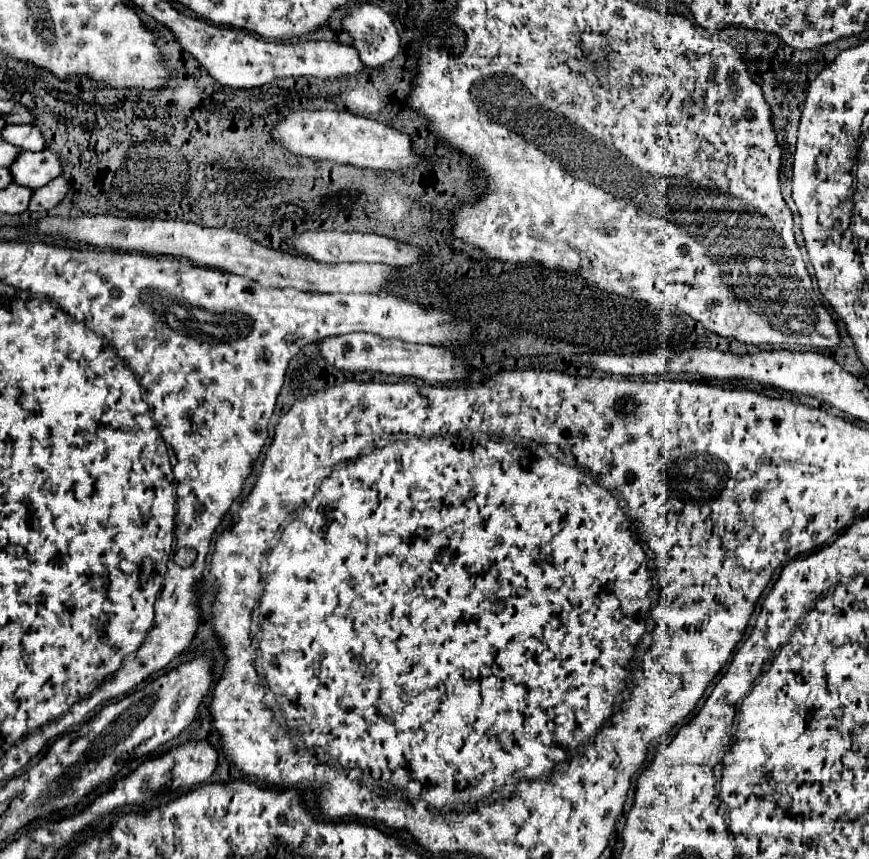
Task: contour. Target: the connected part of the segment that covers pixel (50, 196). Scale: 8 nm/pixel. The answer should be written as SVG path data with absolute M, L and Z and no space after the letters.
M57 177L55 181L49 181L43 189L33 191L29 211L31 213L49 211L51 207L55 207L57 203L63 201L63 197L67 195L67 191L69 191L69 185L67 185L67 181L63 177Z

